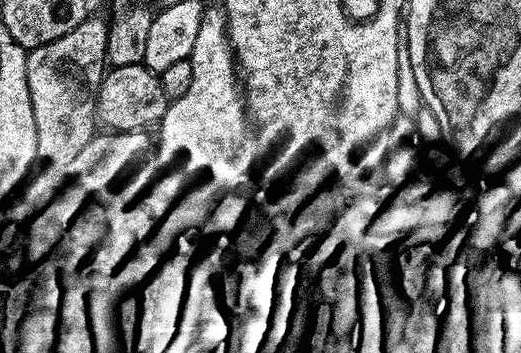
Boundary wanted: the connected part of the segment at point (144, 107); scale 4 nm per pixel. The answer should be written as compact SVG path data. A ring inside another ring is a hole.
M144 62L106 70L95 91L95 115L110 132L145 131L160 124L170 100L163 93L158 72L146 69Z

